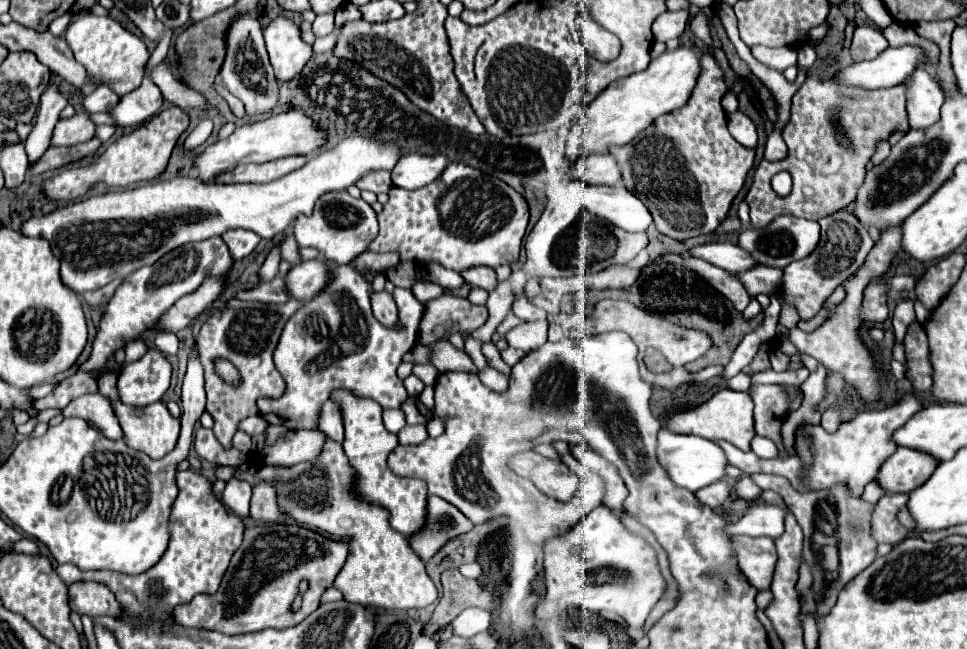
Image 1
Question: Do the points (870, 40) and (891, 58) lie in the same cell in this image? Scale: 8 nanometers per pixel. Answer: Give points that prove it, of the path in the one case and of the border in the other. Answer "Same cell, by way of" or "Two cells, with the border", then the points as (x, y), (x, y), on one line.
Two cells, with the border (855, 62), (871, 61), (872, 59), (878, 57), (880, 53), (883, 53), (889, 46)

